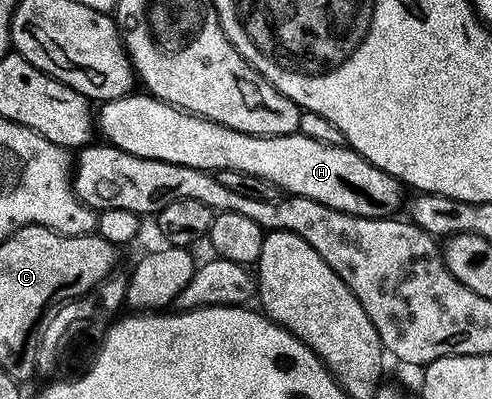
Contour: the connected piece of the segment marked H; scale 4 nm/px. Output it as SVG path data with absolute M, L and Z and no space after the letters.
M145 91L131 92L129 95L101 102L96 113L96 129L103 133L105 140L120 151L133 157L156 159L164 163L176 163L193 169L221 171L231 169L237 173L246 173L249 177L257 177L263 183L271 181L287 194L296 197L307 197L316 203L324 203L324 207L344 211L357 217L389 217L396 213L402 201L404 186L398 178L385 173L380 167L368 163L355 149L345 143L329 145L316 139L308 139L300 132L290 133L286 137L254 137L251 133L240 133L229 129L226 125L216 124L195 113L187 113L169 105L158 97L151 97Z

